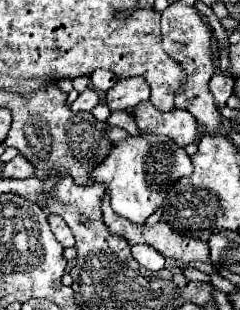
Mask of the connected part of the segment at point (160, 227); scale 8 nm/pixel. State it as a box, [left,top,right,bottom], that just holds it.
[102,194,210,264]

